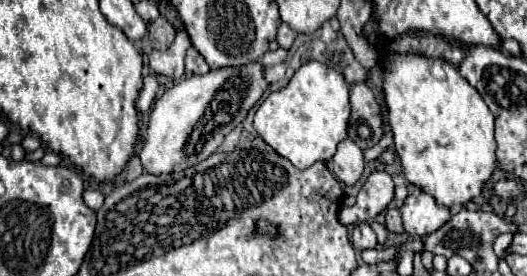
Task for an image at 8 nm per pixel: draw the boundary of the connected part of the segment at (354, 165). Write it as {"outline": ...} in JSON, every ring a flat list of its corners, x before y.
{"outline":[[345,138,337,146,335,156,329,160,329,166,337,180,341,180,347,186,353,186,363,174,363,166,365,166,363,150,351,138]]}

